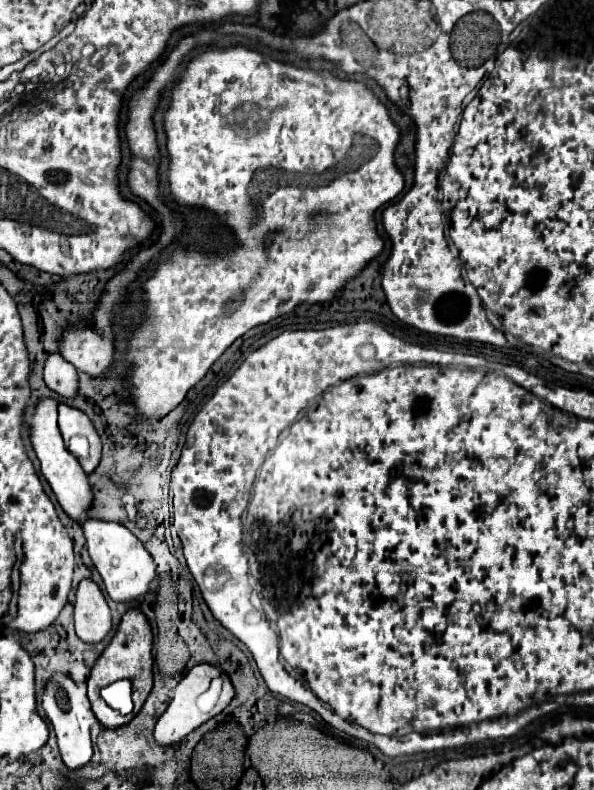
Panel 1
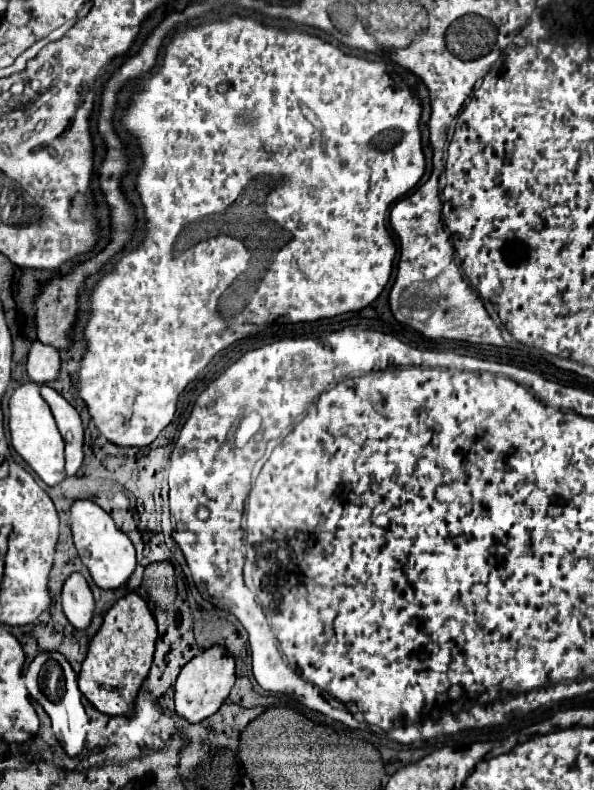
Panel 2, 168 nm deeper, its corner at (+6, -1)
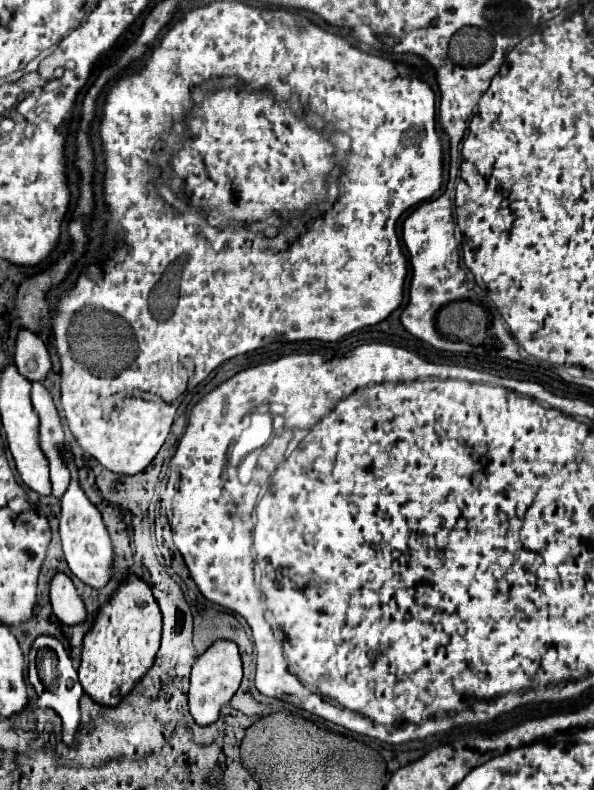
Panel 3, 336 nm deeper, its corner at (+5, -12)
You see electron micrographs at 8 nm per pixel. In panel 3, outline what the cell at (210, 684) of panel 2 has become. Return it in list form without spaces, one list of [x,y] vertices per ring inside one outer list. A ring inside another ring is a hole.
[[[217,640],[211,648],[207,648],[195,660],[193,670],[191,670],[191,688],[189,688],[187,700],[189,700],[189,714],[193,716],[193,720],[199,726],[209,726],[209,724],[217,722],[221,708],[225,704],[229,704],[233,694],[237,692],[237,688],[241,684],[241,678],[243,678],[241,656],[239,656],[239,650],[233,642]]]

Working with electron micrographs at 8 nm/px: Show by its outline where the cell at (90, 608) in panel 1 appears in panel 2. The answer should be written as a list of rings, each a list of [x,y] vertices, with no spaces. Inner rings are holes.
[[[80,573],[68,575],[62,587],[62,609],[76,629],[86,629],[94,615],[94,597]]]

